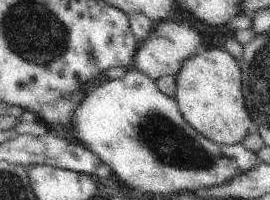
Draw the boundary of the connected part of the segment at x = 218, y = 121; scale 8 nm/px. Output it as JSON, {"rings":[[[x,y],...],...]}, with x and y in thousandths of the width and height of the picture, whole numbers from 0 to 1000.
{"rings":[[[748,245],[678,320],[656,375],[644,480],[685,610],[807,725],[896,715],[930,660],[930,595],[907,540],[889,315],[841,250]]]}

